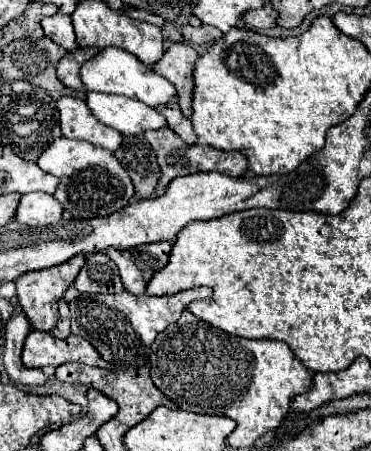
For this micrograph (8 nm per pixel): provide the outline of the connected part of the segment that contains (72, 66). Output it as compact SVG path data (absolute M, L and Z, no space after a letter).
M86 47L86 49L76 49L72 53L66 53L60 63L58 63L58 79L72 91L80 93L84 91L84 83L80 81L80 67L92 59L98 51L94 47Z

